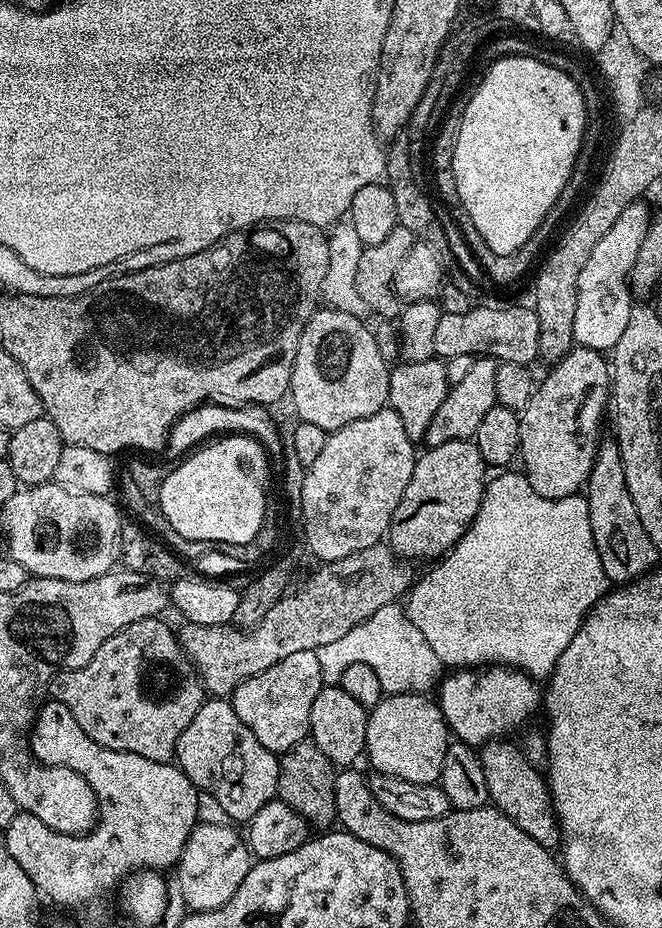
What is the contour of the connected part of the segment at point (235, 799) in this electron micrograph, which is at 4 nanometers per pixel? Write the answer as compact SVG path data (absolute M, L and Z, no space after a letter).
M205 699L190 726L182 730L182 738L178 738L176 743L174 760L197 790L214 794L222 810L226 810L229 821L251 822L266 802L277 799L280 773L277 753L266 750L266 746L254 738L250 726L234 714L234 706L227 699Z

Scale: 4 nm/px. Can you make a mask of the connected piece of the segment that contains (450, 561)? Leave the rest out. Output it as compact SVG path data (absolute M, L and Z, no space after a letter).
M501 471L499 474L493 475L496 476L493 480L491 477L485 483L484 497L480 503L478 514L472 519L471 526L443 559L432 566L437 566L437 568L430 569L425 576L423 573L413 583L406 597L406 611L410 621L418 626L420 633L426 638L431 649L434 650L444 666L453 664L451 667L456 670L472 670L477 666L507 666L520 669L537 682L544 682L552 675L558 658L562 658L562 650L566 650L566 646L570 646L574 634L578 634L578 630L584 619L587 618L590 609L609 591L610 581L606 578L606 570L602 570L602 558L598 558L598 546L594 546L594 530L590 530L587 495L577 494L557 500L542 498L542 494L538 494L538 490L534 490L534 486L530 486L523 471L512 471Z

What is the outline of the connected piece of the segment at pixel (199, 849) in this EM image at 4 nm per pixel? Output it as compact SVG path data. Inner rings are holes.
M197 823L192 829L192 833L188 835L186 846L180 855L180 863L175 865L174 876L175 883L179 884L182 890L182 898L184 899L185 909L194 912L209 912L218 906L222 906L226 902L230 902L230 898L234 898L234 890L238 890L238 886L242 886L242 878L246 878L249 868L252 867L254 860L250 855L249 845L235 832L231 823L222 826L214 826L213 824Z

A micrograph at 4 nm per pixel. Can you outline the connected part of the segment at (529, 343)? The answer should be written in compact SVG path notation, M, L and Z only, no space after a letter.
M535 307L528 308L468 308L465 312L441 311L438 327L435 329L434 350L439 359L447 362L459 356L473 358L491 358L497 362L518 362L519 364L535 365L540 356L538 346L538 314Z

